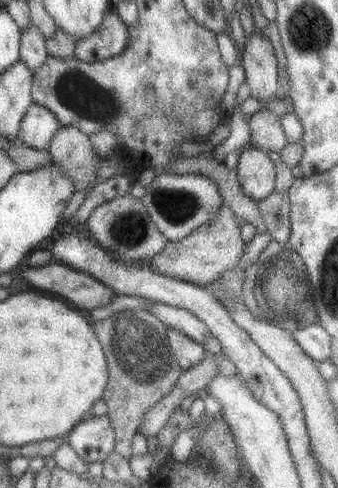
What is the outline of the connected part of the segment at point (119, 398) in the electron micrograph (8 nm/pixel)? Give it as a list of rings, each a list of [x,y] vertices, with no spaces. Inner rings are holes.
[[[126,309],[112,312],[110,316],[91,323],[91,327],[106,357],[108,378],[101,399],[106,405],[105,417],[109,420],[112,432],[114,432],[113,452],[129,460],[132,456],[131,439],[137,432],[138,423],[144,411],[174,388],[176,379],[182,370],[170,352],[165,326],[148,311]]]

